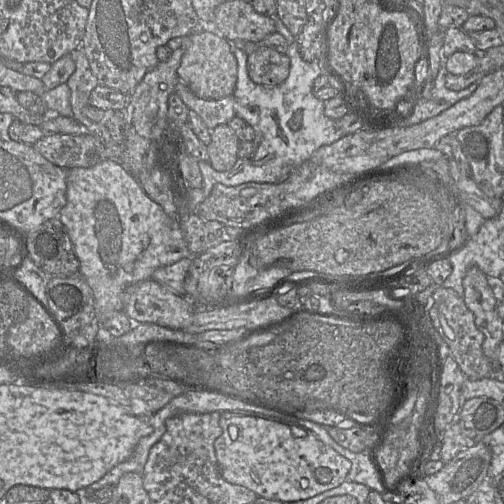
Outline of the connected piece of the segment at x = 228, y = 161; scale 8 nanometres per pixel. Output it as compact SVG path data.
M227 124L211 130L211 141L206 146L208 162L218 172L230 170L238 159L239 140Z

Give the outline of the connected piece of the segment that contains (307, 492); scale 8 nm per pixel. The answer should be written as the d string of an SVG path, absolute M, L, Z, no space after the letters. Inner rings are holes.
M270 409L253 410L253 411L245 411L245 410L224 411L221 412L220 416L220 427L222 429L222 433L214 441L214 449L222 477L229 483L241 485L254 491L259 497L264 497L273 500L281 500L290 503L308 499L324 491L339 486L341 483L346 481L346 476L351 469L351 462L347 458L336 452L333 448L331 448L330 446L319 440L311 432L310 424L299 422L292 415L288 415Z

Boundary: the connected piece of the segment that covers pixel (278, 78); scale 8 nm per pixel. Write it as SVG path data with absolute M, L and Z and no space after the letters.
M258 45L257 49L247 56L247 70L254 83L265 87L275 87L287 79L290 59L287 54Z

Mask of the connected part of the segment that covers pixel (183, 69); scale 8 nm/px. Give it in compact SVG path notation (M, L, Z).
M212 28L198 29L189 36L189 46L177 69L178 79L197 97L219 100L230 96L237 82L237 61L230 42Z

